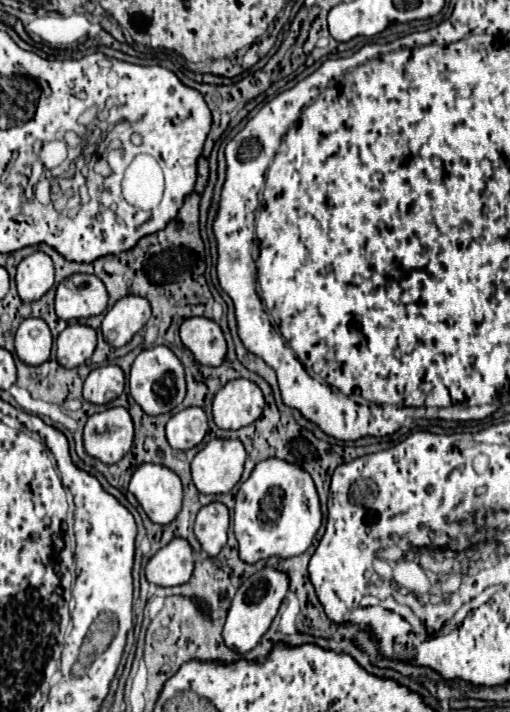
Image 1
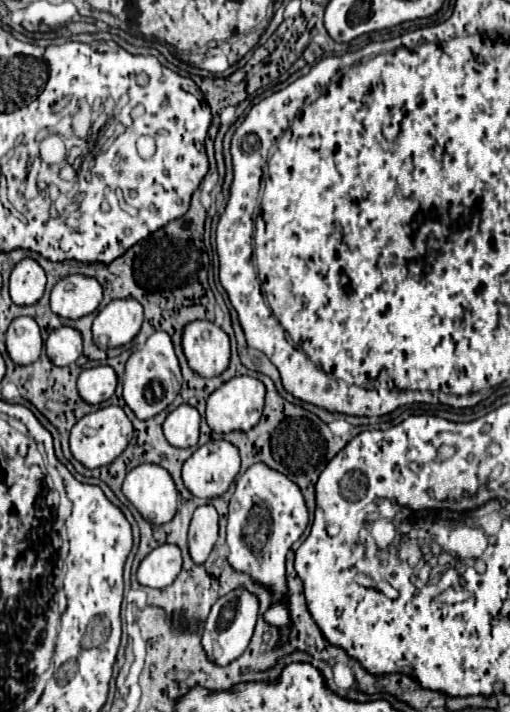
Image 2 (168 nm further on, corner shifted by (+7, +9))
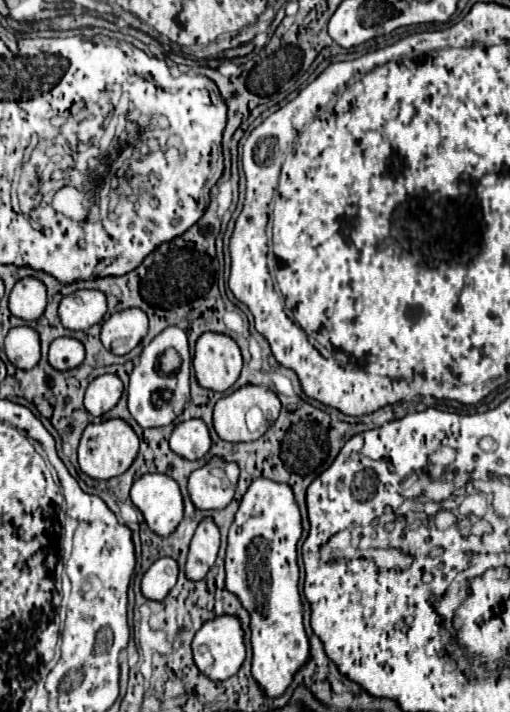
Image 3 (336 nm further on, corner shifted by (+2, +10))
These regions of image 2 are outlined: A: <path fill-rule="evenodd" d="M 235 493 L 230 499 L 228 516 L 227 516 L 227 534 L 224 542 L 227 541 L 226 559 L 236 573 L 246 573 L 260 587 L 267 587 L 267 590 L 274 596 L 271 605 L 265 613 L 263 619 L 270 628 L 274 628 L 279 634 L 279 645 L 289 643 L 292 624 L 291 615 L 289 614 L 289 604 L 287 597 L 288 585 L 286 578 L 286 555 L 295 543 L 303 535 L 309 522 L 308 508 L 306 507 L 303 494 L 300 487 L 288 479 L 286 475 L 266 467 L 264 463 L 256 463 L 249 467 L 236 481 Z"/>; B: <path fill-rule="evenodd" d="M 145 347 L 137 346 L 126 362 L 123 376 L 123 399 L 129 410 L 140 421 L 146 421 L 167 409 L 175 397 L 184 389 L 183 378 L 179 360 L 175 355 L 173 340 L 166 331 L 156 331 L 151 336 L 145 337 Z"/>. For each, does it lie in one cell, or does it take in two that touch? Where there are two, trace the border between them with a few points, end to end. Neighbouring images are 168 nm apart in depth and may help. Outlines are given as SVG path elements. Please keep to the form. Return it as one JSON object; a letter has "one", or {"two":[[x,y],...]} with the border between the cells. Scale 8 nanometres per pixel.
{"A":"one","B":"one"}

